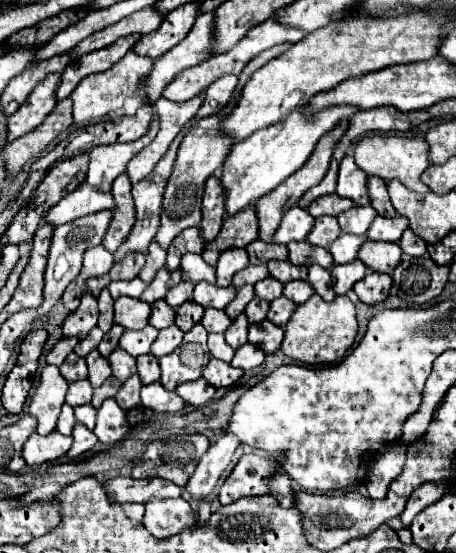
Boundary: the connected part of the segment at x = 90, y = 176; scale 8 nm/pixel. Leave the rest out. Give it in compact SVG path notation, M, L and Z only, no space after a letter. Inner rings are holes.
M155 115L153 121L151 121L151 127L149 131L133 141L133 143L113 143L113 145L97 145L89 151L89 157L91 157L91 163L89 163L89 173L85 177L85 181L81 183L81 187L77 187L71 195L63 197L45 217L47 223L53 223L53 225L63 225L63 223L69 223L69 221L75 221L79 217L85 217L85 215L91 215L91 213L97 213L97 211L103 211L103 209L115 209L115 201L113 201L113 195L111 195L111 185L115 181L115 177L119 177L121 173L125 173L127 169L127 163L143 149L147 147L155 135L159 131L159 117Z

